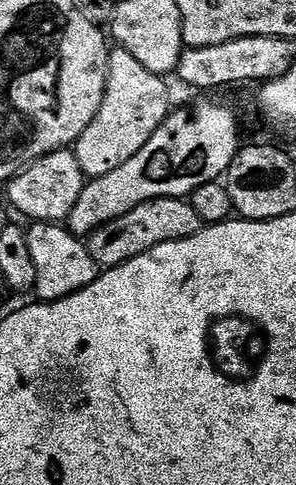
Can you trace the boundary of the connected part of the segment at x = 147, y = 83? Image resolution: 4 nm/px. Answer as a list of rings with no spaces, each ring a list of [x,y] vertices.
[[[116,46],[109,51],[106,94],[102,98],[102,106],[98,106],[94,122],[82,130],[74,145],[78,166],[82,166],[85,177],[102,178],[102,174],[118,170],[118,166],[130,162],[130,158],[134,158],[134,154],[138,154],[138,150],[154,138],[158,126],[162,126],[174,108],[168,83],[165,77],[150,74],[150,70],[146,70],[146,66],[137,62],[125,48]]]

